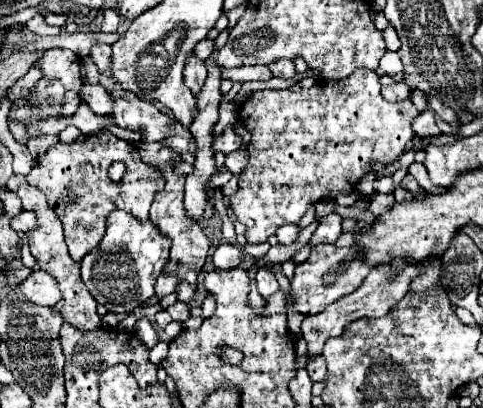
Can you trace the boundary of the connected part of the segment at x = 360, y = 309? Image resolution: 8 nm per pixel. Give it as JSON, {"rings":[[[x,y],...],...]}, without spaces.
{"rings":[[[408,263],[404,265],[400,271],[394,269],[394,265],[380,265],[378,269],[374,269],[364,283],[350,295],[338,299],[336,303],[332,303],[330,307],[326,307],[326,311],[318,313],[318,315],[306,315],[302,321],[302,337],[308,341],[308,349],[310,355],[308,357],[316,357],[322,353],[324,341],[330,337],[338,337],[342,335],[344,327],[350,325],[354,319],[362,319],[362,317],[384,317],[410,289],[410,283],[416,275],[422,273],[422,263]]]}

